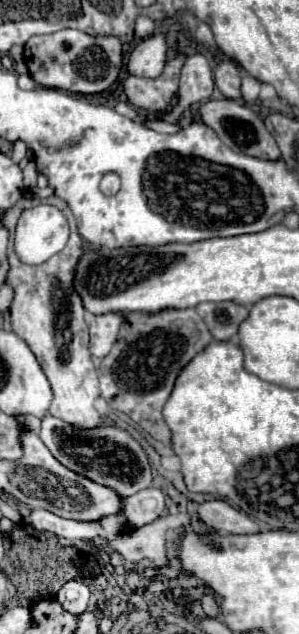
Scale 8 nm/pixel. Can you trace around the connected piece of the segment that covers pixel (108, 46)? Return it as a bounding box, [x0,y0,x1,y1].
[25,30,123,94]

